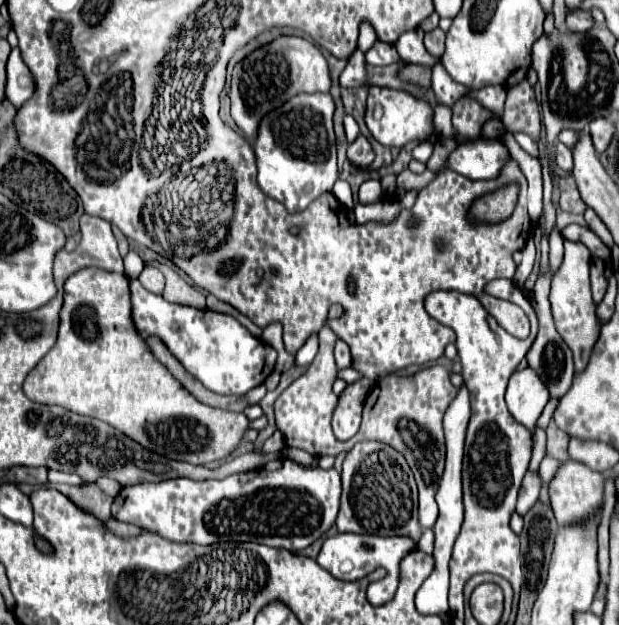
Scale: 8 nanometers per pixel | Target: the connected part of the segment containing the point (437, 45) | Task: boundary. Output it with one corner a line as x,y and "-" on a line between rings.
433,29
425,33
425,47
433,57
441,57
445,51
445,33
441,29

